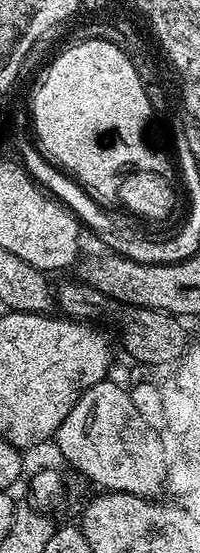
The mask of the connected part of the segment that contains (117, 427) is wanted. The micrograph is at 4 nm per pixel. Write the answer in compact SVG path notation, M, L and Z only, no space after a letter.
M107 380L88 388L76 400L72 412L64 416L56 435L58 450L62 453L62 458L74 470L79 470L84 477L96 485L102 486L103 491L117 492L119 494L135 494L141 498L151 500L159 497L158 493L163 493L166 484L166 446L162 443L163 435L157 430L148 428L148 424L140 417L140 412L136 412L136 407L132 405L130 391L124 385L117 386L113 380Z

